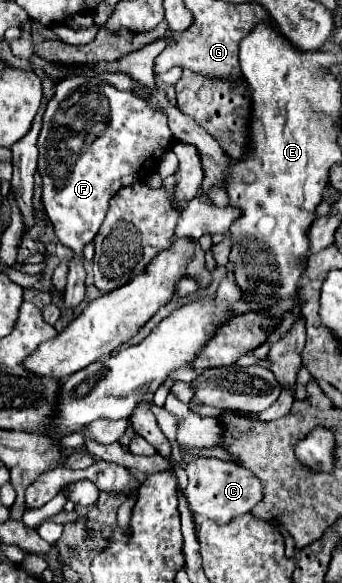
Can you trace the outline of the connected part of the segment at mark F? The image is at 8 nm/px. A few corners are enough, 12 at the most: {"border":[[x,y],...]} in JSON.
{"border":[[97,77],[55,85],[43,205],[85,295],[109,199],[171,147],[167,117]]}

